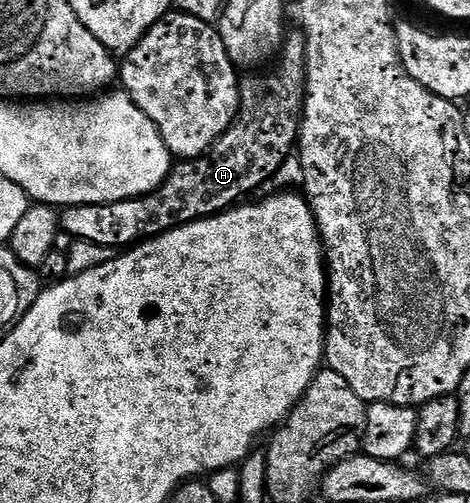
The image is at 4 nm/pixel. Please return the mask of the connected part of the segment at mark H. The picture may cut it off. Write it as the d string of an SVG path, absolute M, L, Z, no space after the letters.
M289 32L284 37L278 53L276 69L260 73L257 77L243 78L240 81L240 110L217 141L201 157L180 159L173 164L166 179L154 191L141 197L127 197L118 203L94 203L93 205L69 205L60 213L60 227L65 234L77 241L101 245L115 251L124 251L149 238L162 235L180 225L189 225L203 217L213 217L231 209L247 193L252 193L267 177L272 177L284 165L288 156L293 156L294 146L300 136L300 123L306 96L306 70L308 68L308 42L303 32Z

